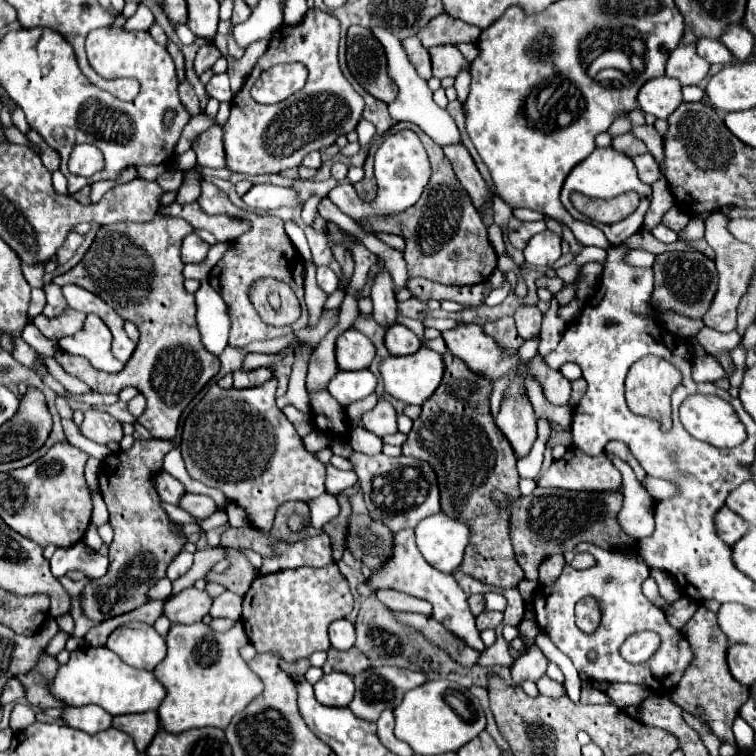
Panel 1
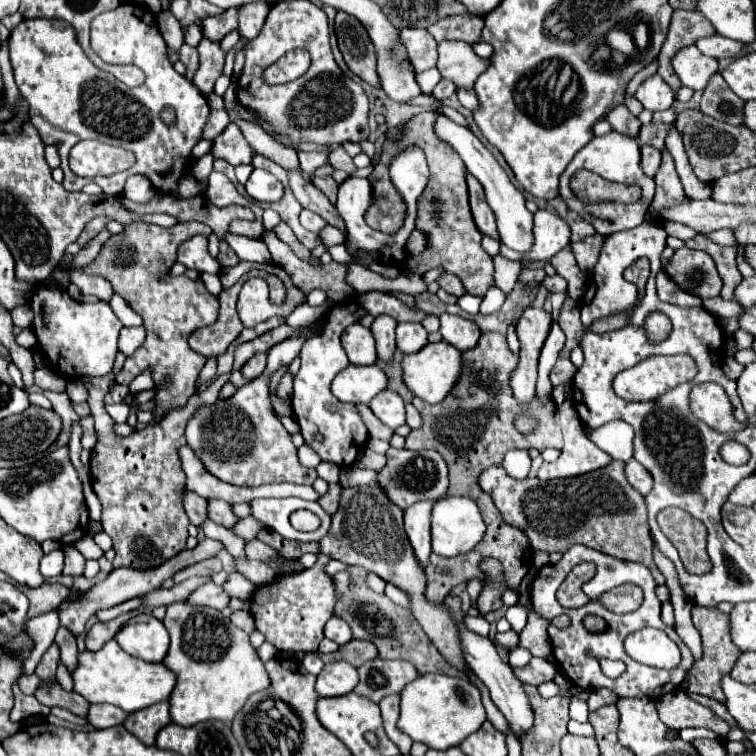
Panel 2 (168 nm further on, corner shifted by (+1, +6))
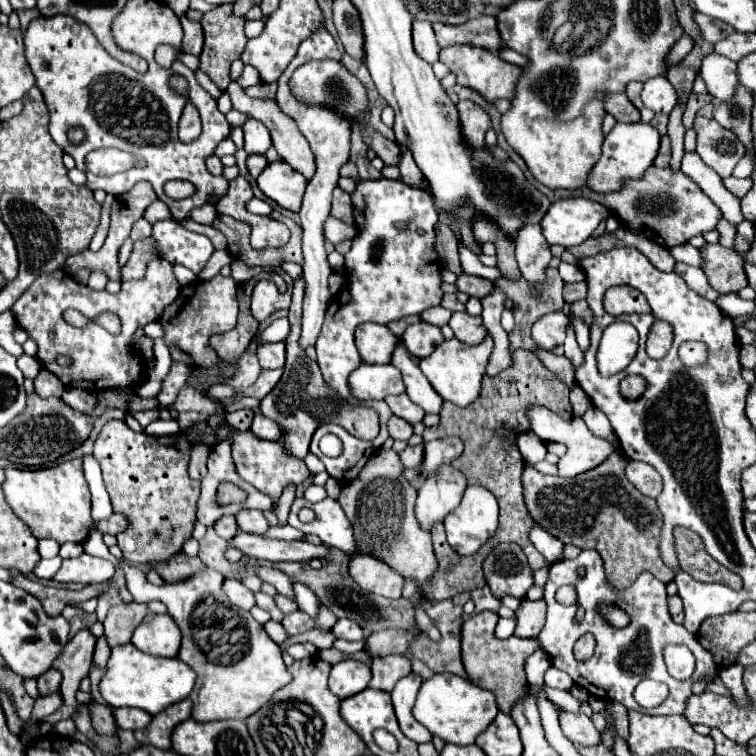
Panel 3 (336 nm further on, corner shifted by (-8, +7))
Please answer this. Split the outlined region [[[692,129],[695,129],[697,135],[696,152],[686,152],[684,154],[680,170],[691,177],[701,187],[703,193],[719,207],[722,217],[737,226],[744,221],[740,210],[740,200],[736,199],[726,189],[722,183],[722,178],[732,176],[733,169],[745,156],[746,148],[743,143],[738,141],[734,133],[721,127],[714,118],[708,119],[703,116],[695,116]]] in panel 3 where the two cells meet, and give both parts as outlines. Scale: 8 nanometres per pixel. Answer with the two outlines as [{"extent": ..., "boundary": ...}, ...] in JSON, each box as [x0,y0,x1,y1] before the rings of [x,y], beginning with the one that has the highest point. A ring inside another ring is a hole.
[{"extent":[695,116,746,177],"boundary":[[[695,116],[696,152],[719,177],[732,176],[733,169],[745,156],[746,148],[736,135],[724,129],[717,120]]]},{"extent":[681,152,744,226],"boundary":[[[686,152],[682,159],[681,171],[701,187],[703,193],[719,207],[722,217],[735,226],[744,221],[740,210],[740,200],[726,189],[715,171],[712,171],[697,152]]]}]

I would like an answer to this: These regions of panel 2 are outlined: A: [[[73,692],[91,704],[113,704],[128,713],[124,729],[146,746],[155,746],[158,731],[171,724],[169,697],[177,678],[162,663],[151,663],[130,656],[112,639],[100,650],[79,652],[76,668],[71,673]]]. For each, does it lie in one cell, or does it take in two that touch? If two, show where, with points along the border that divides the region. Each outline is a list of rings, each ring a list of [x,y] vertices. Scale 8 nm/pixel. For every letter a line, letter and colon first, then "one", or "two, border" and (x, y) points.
A: two, border (167, 701), (157, 701), (152, 705), (128, 713)

